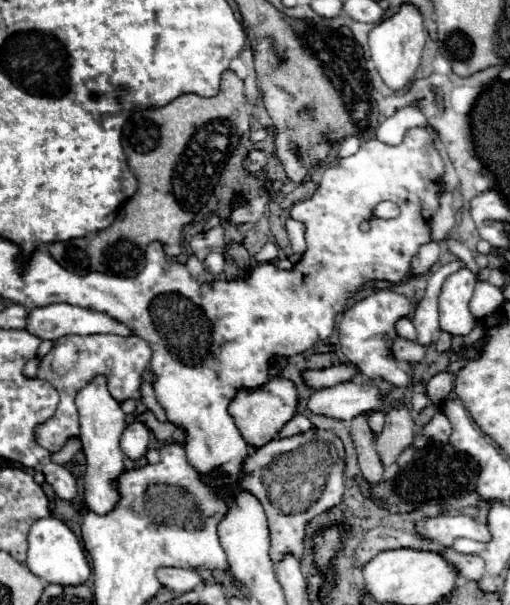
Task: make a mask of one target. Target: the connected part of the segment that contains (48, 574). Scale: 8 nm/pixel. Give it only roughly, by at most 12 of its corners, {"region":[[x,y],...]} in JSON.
{"region":[[56,516],[30,528],[26,566],[48,584],[90,578],[78,538]]}

